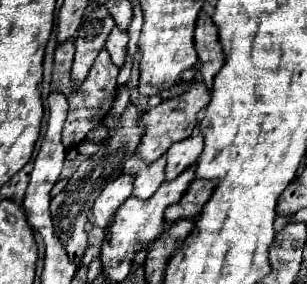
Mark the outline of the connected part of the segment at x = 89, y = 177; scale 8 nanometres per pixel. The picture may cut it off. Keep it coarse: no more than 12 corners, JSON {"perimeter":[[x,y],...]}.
{"perimeter":[[126,107],[106,147],[90,155],[50,201],[56,237],[82,263],[92,201],[122,173],[140,141]]}

